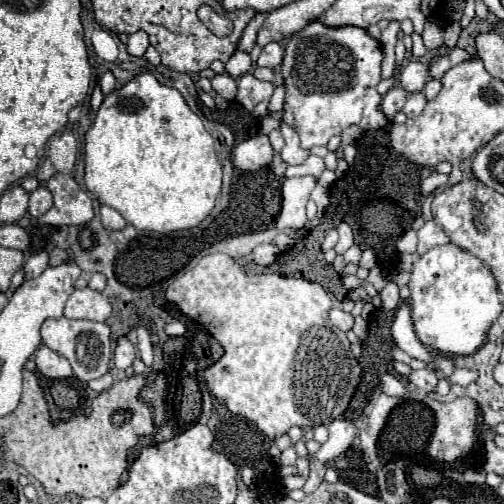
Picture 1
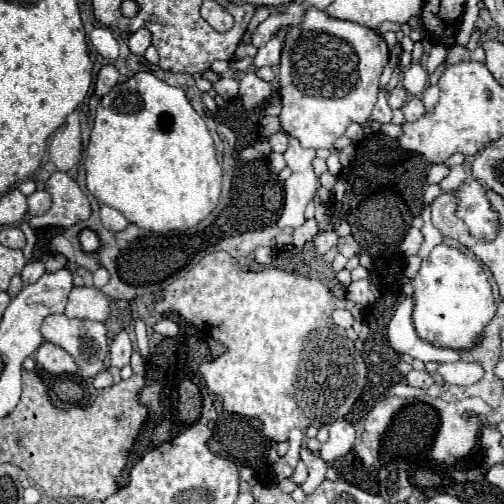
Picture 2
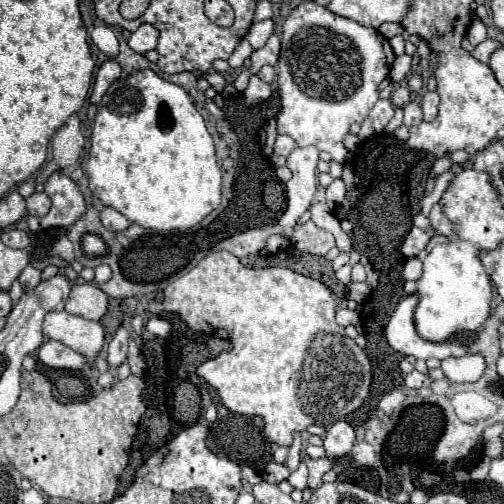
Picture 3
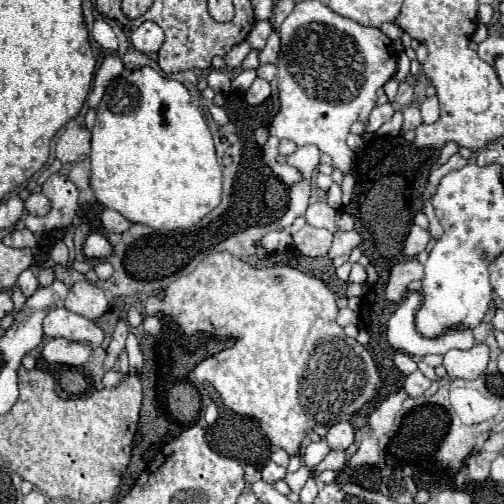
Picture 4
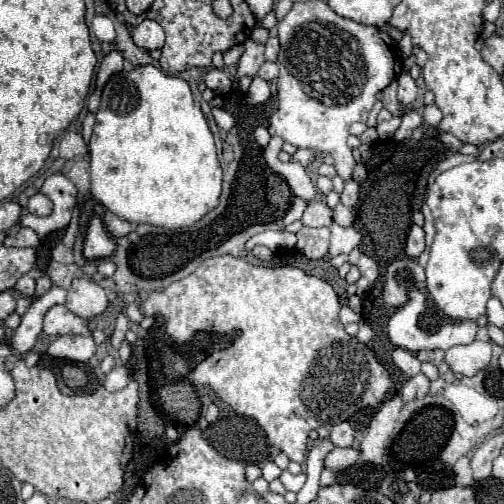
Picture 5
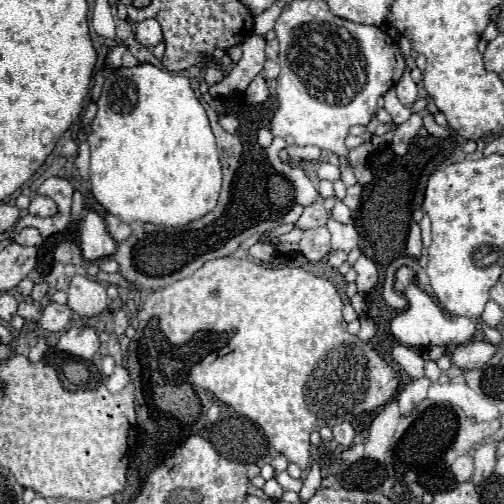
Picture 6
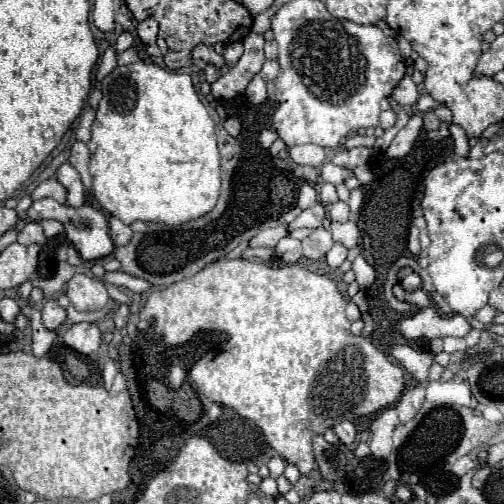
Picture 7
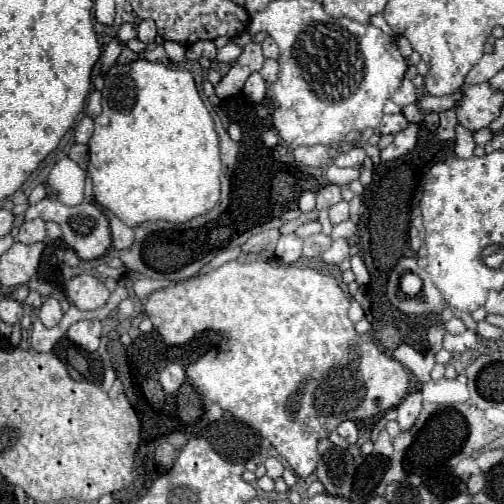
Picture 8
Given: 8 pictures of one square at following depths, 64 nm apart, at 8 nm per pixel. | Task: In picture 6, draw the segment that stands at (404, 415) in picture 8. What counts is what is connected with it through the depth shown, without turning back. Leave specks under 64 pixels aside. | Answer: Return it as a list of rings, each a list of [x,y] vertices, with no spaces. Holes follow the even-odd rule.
[[[418,378],[418,380],[410,382],[408,386],[404,386],[404,390],[396,398],[402,416],[408,416],[414,410],[414,406],[418,406],[426,398],[426,392],[428,392],[430,384],[432,382],[428,378]]]

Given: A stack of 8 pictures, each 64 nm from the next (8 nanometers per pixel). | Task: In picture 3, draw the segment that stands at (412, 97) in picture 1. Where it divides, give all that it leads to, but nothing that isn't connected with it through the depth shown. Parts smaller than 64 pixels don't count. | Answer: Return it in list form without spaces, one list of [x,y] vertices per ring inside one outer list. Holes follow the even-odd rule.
[[[410,102],[404,106],[404,126],[416,126],[422,122],[422,108],[418,102]]]

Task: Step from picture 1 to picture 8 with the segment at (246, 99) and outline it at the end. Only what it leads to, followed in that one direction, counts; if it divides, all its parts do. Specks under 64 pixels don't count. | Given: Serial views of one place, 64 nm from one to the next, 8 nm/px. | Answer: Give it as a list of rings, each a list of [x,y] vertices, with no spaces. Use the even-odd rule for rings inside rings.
[[[252,72],[244,84],[244,94],[252,100],[252,102],[260,102],[266,94],[266,84],[262,80],[262,76],[258,72]]]

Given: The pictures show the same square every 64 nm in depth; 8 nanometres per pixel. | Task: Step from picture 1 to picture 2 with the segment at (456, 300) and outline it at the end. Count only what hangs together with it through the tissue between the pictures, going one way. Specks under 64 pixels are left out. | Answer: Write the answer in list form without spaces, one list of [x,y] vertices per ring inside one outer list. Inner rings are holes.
[[[436,246],[422,260],[420,272],[412,280],[414,286],[414,328],[422,340],[440,344],[442,348],[472,348],[484,326],[496,314],[496,302],[482,264],[470,254],[454,246]]]

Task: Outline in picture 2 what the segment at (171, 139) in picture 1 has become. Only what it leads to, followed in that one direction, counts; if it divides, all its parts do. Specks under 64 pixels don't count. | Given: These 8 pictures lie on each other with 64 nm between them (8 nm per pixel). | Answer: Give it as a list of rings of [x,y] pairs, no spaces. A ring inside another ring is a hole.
[[[138,72],[118,82],[100,100],[94,126],[90,132],[90,144],[84,162],[88,190],[102,204],[120,210],[128,222],[144,230],[166,234],[170,230],[188,230],[196,226],[216,208],[216,204],[217,206],[220,204],[220,198],[228,192],[232,184],[234,173],[234,168],[228,170],[223,168],[222,176],[218,150],[214,150],[214,145],[216,149],[214,136],[210,132],[206,118],[200,116],[192,108],[182,88],[158,80],[152,72]]]

